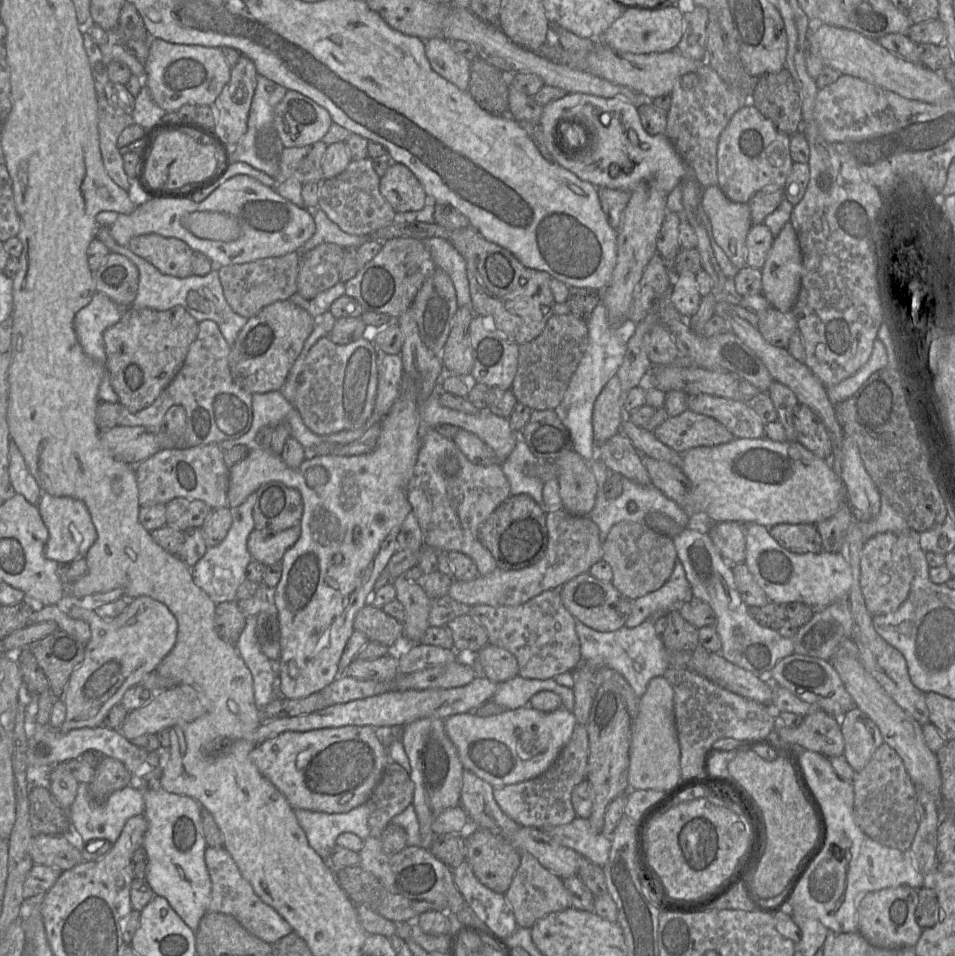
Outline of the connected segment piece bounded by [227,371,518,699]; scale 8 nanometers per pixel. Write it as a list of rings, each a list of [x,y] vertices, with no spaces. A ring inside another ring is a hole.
[[[403,371],[402,381],[400,385],[400,395],[381,421],[381,431],[378,437],[377,445],[372,452],[357,456],[313,454],[308,452],[307,457],[298,468],[291,468],[282,460],[281,455],[275,454],[271,449],[250,447],[248,455],[242,461],[236,463],[230,468],[227,499],[228,507],[230,507],[231,509],[238,507],[251,493],[255,493],[261,485],[270,481],[278,481],[290,488],[298,490],[303,502],[303,512],[299,522],[300,536],[295,544],[285,552],[280,562],[282,565],[281,579],[275,589],[272,590],[273,601],[278,610],[280,627],[281,656],[279,661],[277,662],[277,676],[279,677],[280,681],[281,697],[284,697],[286,699],[306,698],[314,693],[321,692],[325,687],[330,685],[337,677],[340,676],[339,663],[346,644],[354,631],[355,616],[360,609],[362,609],[366,604],[369,604],[370,597],[373,594],[375,582],[385,570],[390,558],[398,549],[397,536],[399,534],[401,525],[407,515],[412,511],[411,504],[408,501],[407,492],[408,484],[413,477],[418,453],[421,447],[421,438],[419,436],[419,427],[421,423],[431,428],[434,428],[439,424],[450,424],[458,426],[470,433],[473,433],[481,440],[483,440],[494,451],[499,462],[505,461],[514,450],[517,443],[518,432],[515,432],[511,428],[509,418],[497,416],[489,411],[489,409],[479,409],[480,411],[477,414],[467,414],[464,412],[453,410],[451,408],[443,406],[440,403],[439,395],[440,390],[432,393],[430,396],[423,399],[421,403],[419,403],[418,384],[415,383],[411,378],[407,377]],[[312,467],[322,467],[326,471],[327,476],[327,481],[324,484],[317,485],[313,488],[309,487],[305,480],[305,472]]]

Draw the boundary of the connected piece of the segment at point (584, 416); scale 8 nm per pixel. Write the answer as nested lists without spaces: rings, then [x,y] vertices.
[[[603,292],[599,304],[587,320],[588,345],[586,351],[569,382],[562,402],[555,408],[556,414],[570,431],[573,451],[577,452],[585,461],[599,460],[597,458],[597,445],[593,437],[594,404],[605,385],[621,366],[628,340],[634,334],[637,325],[632,320],[626,320],[619,327],[610,326],[606,308],[602,303],[602,294]]]

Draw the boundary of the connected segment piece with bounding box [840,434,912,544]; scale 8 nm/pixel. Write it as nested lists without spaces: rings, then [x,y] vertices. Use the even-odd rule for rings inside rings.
[[[844,434],[842,441],[842,465],[840,467],[840,478],[846,489],[846,501],[854,513],[854,520],[859,521],[859,528],[863,536],[863,543],[872,536],[892,532],[903,533],[909,528],[906,520],[889,503],[887,498],[882,498],[872,478],[867,473],[859,449],[854,440]]]

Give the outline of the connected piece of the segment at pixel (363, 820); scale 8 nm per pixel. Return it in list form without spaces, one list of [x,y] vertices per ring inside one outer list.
[[[364,803],[347,813],[325,813],[295,809],[297,821],[312,849],[329,865],[337,837],[344,832],[356,834],[363,841],[370,835],[370,809]]]

